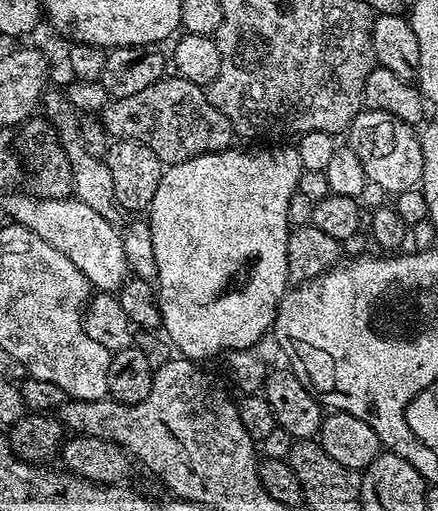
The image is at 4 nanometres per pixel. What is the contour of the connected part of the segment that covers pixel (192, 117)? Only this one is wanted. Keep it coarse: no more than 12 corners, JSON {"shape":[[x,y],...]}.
{"shape":[[165,76],[109,101],[109,139],[177,166],[229,149],[207,89]]}

